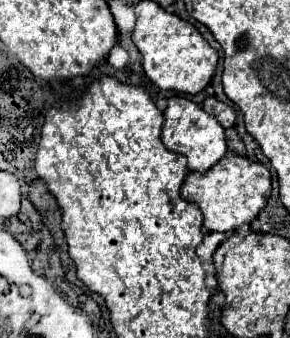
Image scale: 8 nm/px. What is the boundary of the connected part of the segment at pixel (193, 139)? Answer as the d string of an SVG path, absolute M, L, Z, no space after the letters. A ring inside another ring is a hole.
M186 97L168 99L164 119L166 121L162 125L160 139L162 139L162 143L166 143L166 149L186 155L188 171L206 173L226 155L226 139L224 139L222 125L212 115L208 115L200 105L192 103L190 99L186 99Z

